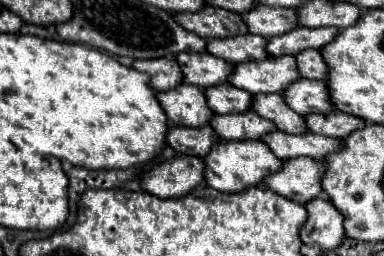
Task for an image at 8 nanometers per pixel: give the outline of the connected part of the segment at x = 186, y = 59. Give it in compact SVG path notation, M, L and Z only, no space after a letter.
M182 52L176 56L176 60L184 72L184 82L194 84L202 90L226 84L234 68L230 62L220 60L218 56L212 56L208 52L200 52L200 54Z

